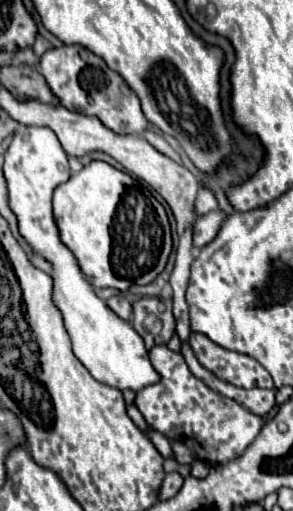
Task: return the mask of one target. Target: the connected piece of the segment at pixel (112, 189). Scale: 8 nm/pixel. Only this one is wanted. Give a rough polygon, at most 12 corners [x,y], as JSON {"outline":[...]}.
{"outline":[[91,161],[53,193],[93,287],[147,285],[171,253],[161,203]]}

